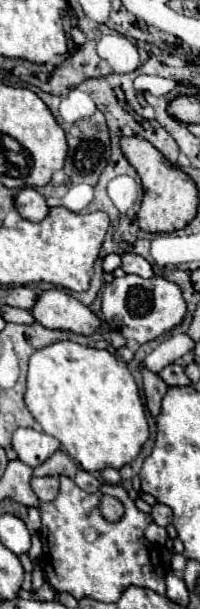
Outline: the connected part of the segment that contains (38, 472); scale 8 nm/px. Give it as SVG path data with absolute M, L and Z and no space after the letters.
M57 450L49 460L35 468L35 476L69 476L75 478L77 464L61 450Z

